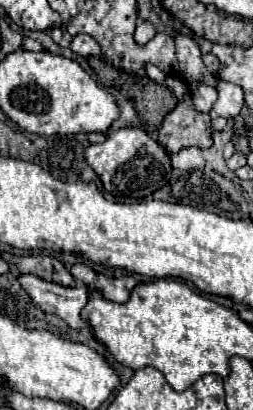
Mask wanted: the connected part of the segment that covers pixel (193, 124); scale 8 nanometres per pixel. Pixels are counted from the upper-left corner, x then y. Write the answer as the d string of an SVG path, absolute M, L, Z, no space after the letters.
M169 75L165 85L173 91L179 103L165 117L159 129L159 143L163 145L163 149L169 153L179 153L185 147L211 147L211 117L201 115L193 109L187 83L177 75Z

